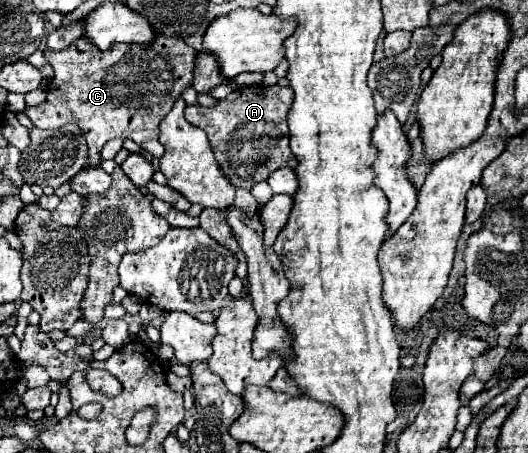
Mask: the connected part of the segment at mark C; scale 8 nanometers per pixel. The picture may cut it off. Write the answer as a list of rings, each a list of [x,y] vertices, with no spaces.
[[[159,34],[149,44],[117,44],[105,52],[95,48],[95,44],[89,42],[87,38],[79,38],[65,50],[59,52],[45,50],[45,58],[53,66],[55,76],[49,84],[47,100],[37,108],[25,108],[25,114],[33,124],[39,124],[41,128],[63,126],[69,122],[77,124],[89,146],[89,164],[99,162],[101,148],[113,138],[131,138],[143,150],[151,152],[155,158],[163,156],[163,146],[157,140],[159,122],[169,114],[175,100],[181,98],[183,90],[193,82],[193,70],[197,58],[197,52],[189,48],[181,38],[167,38]]]

